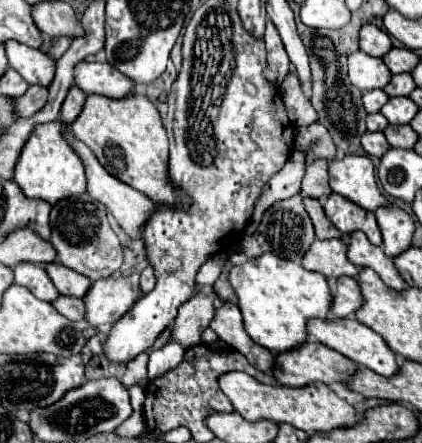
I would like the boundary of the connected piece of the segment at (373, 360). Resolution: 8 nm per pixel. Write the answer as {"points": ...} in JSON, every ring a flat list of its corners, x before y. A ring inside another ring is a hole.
{"points":[[345,317,345,319,309,319,307,321,307,335,311,341,323,343,329,349,339,351,341,355,349,357,357,365,363,365,383,377,391,377,399,369,399,357,387,349,387,343,367,325,359,323,355,317]]}

